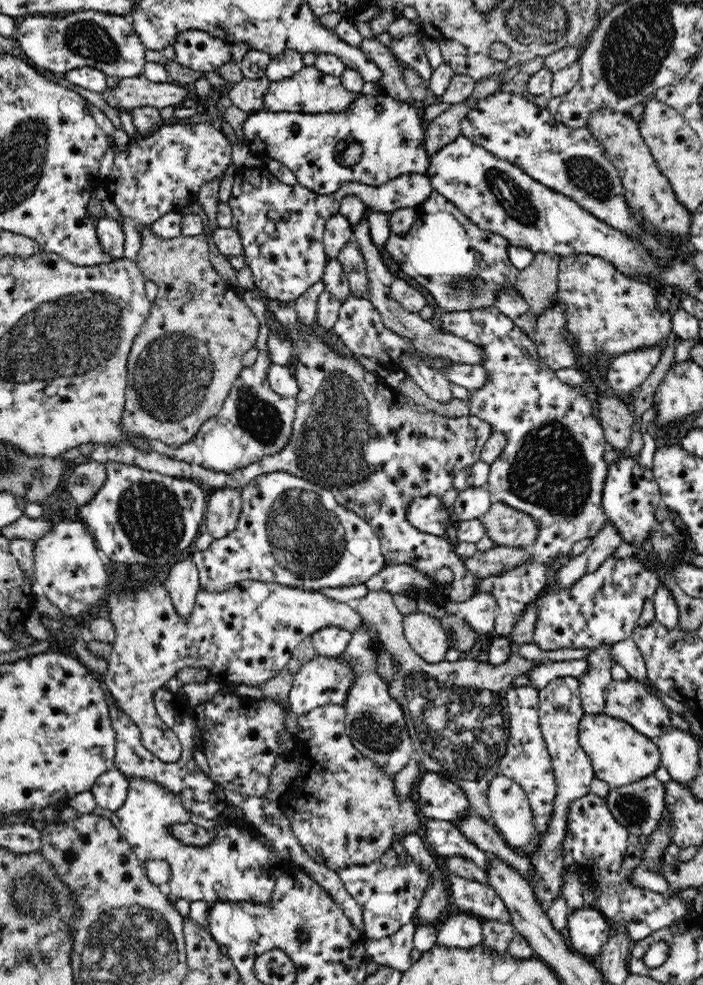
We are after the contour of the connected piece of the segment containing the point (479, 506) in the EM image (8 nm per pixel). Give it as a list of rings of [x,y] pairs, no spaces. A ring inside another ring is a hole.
[[[487,485],[473,486],[457,494],[450,512],[459,521],[479,519],[491,507],[491,494]]]

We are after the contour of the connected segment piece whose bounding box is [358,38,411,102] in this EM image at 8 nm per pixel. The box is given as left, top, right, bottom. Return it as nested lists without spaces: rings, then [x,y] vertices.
[[[374,38],[363,39],[358,47],[364,51],[381,70],[382,78],[376,84],[393,98],[406,102],[411,99],[404,73],[406,69],[391,51],[391,48]]]

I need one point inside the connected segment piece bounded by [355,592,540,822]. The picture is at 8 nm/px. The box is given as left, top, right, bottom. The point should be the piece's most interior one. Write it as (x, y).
(465, 699)

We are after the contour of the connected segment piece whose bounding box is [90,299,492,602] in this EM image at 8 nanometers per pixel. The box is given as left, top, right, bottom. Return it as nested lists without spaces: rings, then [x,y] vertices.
[[[268,299],[265,312],[281,326],[288,327],[296,341],[292,370],[298,381],[297,405],[292,436],[282,452],[230,474],[170,459],[154,450],[139,452],[125,442],[118,446],[96,445],[90,460],[139,466],[166,476],[189,478],[215,490],[241,488],[264,473],[292,473],[332,491],[340,506],[364,519],[379,536],[386,561],[412,566],[433,577],[442,566],[448,566],[455,575],[448,597],[454,602],[470,600],[476,595],[473,573],[444,538],[416,530],[407,521],[406,511],[409,502],[417,496],[441,497],[453,487],[459,470],[479,461],[480,450],[492,434],[489,424],[476,416],[440,415],[399,394],[398,389],[390,389],[383,378],[361,368],[355,356],[337,356],[319,337],[309,331],[301,334],[292,306]]]

